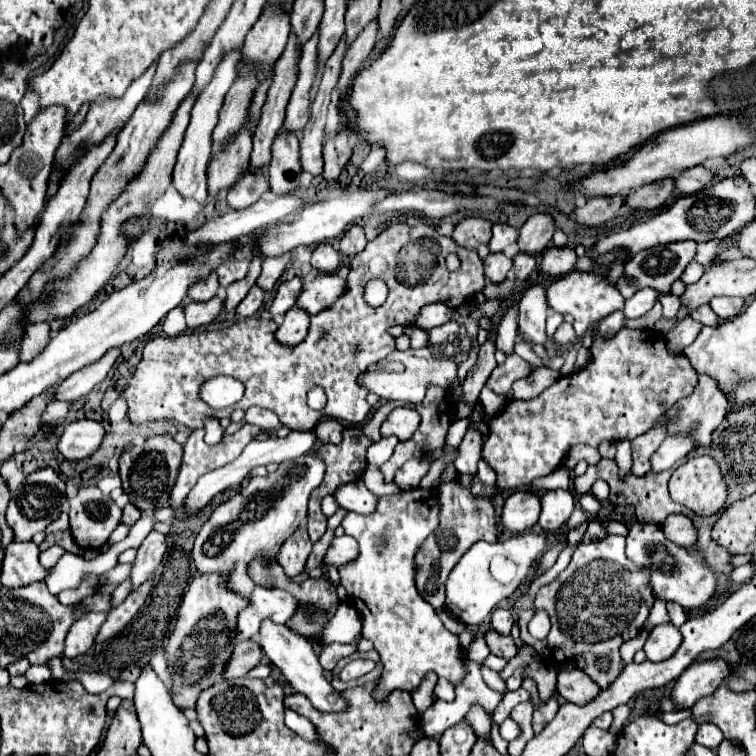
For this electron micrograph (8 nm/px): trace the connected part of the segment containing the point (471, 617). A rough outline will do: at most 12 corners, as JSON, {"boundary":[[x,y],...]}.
{"boundary":[[547,534],[475,542],[449,574],[445,608],[479,626],[513,596]]}

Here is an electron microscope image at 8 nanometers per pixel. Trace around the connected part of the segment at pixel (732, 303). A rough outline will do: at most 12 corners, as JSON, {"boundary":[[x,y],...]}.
{"boundary":[[713,298],[709,306],[721,320],[735,318],[743,298]]}

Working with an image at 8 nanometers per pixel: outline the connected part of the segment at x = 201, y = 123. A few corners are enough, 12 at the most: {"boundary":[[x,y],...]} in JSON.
{"boundary":[[241,50],[227,54],[195,100],[173,168],[185,198],[207,204],[207,164]]}

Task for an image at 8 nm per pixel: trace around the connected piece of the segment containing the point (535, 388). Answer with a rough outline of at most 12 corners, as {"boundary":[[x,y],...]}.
{"boundary":[[535,368],[517,380],[511,400],[537,398],[557,382],[561,374],[549,368]]}

